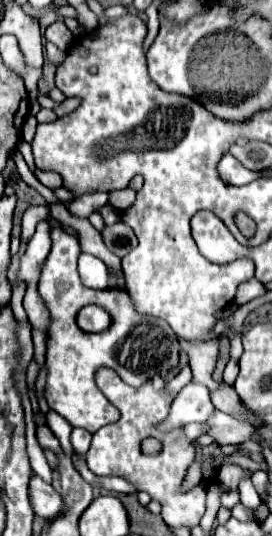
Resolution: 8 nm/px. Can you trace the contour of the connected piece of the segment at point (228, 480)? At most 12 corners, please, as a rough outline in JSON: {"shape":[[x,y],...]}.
{"shape":[[226,465],[218,469],[218,479],[226,491],[238,489],[240,477],[248,471]]}

